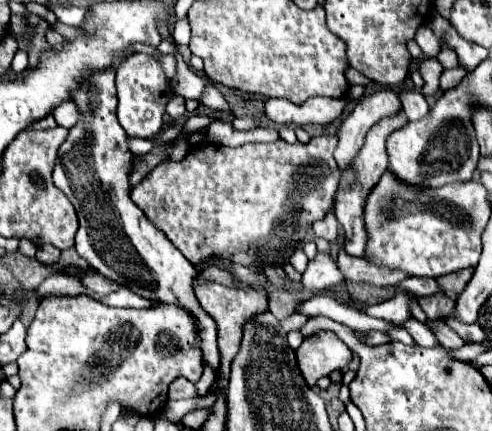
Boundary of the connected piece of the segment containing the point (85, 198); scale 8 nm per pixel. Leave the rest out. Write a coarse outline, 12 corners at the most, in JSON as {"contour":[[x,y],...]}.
{"contour":[[114,68],[72,98],[54,166],[78,254],[102,276],[196,318],[220,374],[198,270],[130,200]]}

